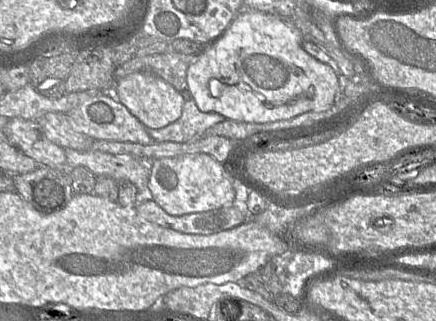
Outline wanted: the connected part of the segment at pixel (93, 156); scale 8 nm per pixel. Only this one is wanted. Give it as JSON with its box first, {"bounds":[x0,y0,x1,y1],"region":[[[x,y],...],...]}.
{"bounds":[64,148,152,204],"region":[[[64,148],[66,162],[64,171],[72,171],[78,166],[88,168],[95,176],[109,176],[114,180],[127,180],[133,183],[137,190],[136,204],[152,200],[148,187],[152,162],[148,158],[126,154],[111,154],[99,150],[76,150]]]}

